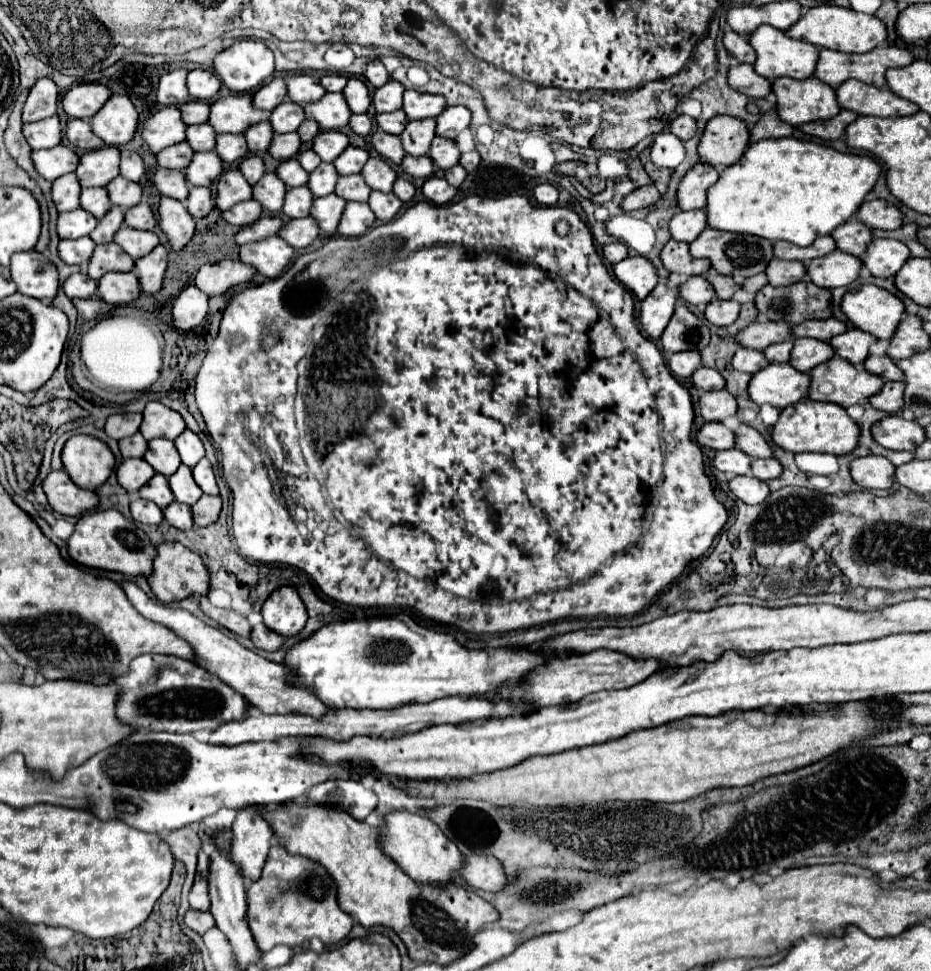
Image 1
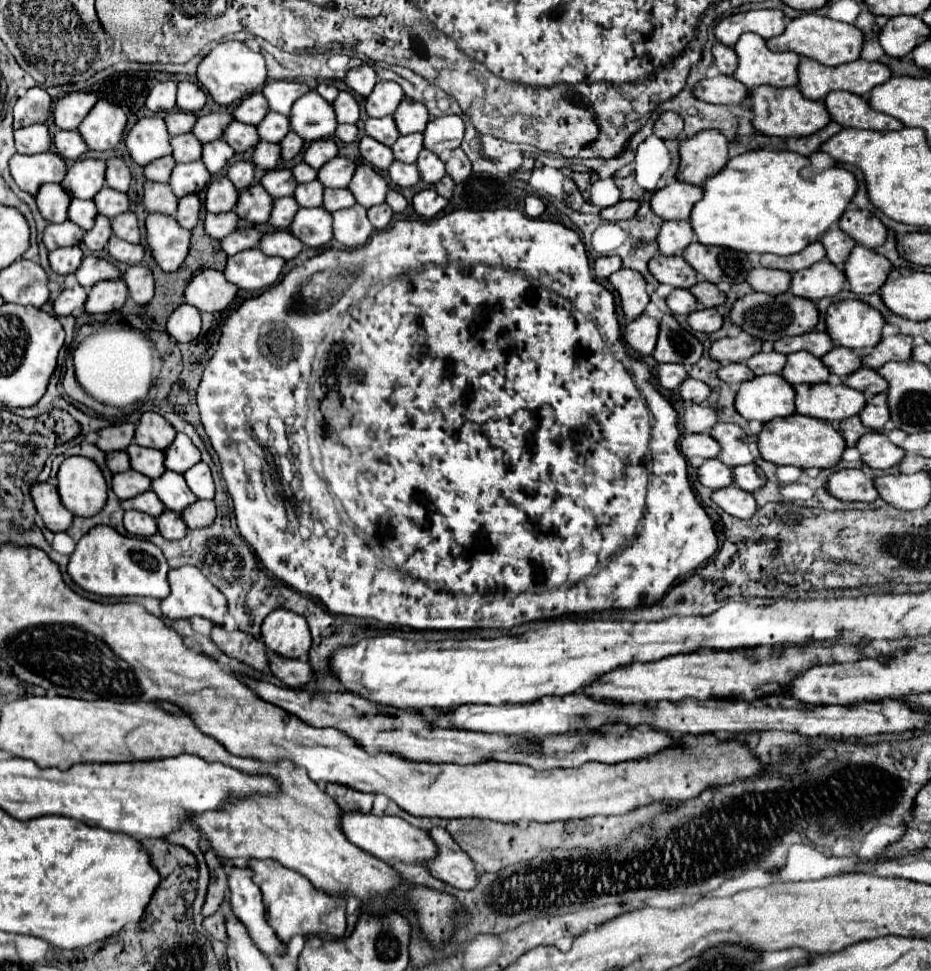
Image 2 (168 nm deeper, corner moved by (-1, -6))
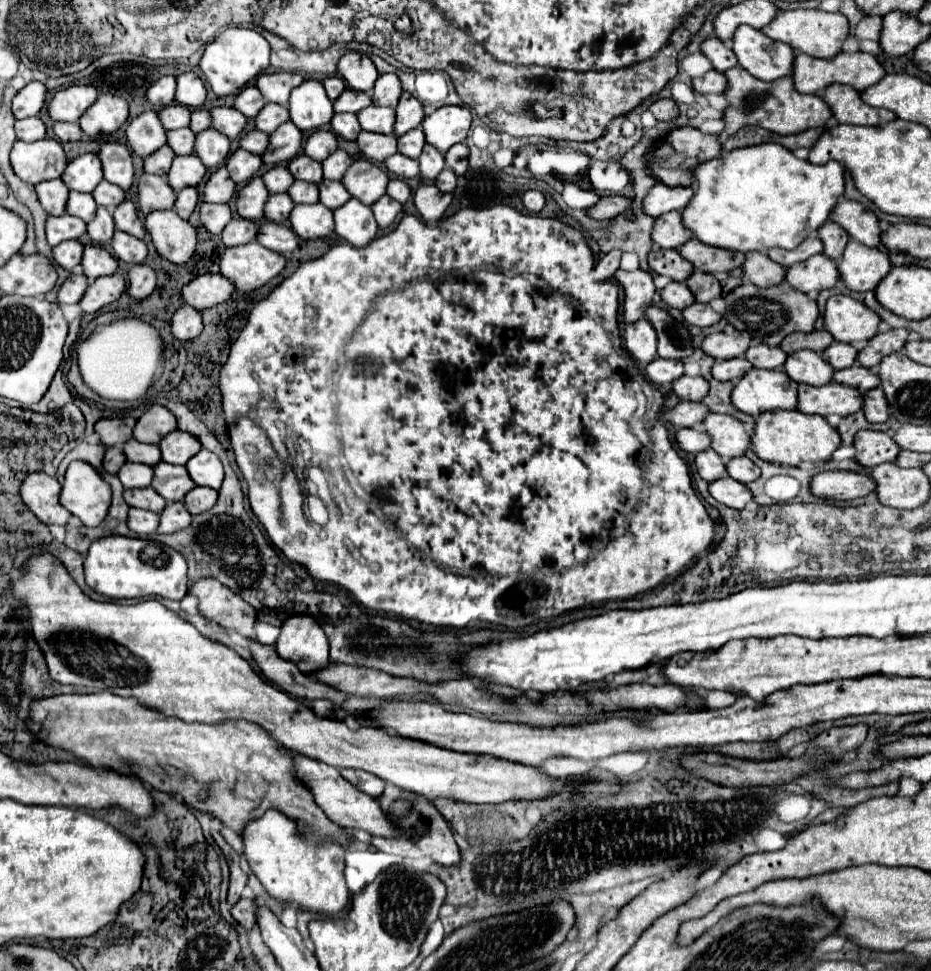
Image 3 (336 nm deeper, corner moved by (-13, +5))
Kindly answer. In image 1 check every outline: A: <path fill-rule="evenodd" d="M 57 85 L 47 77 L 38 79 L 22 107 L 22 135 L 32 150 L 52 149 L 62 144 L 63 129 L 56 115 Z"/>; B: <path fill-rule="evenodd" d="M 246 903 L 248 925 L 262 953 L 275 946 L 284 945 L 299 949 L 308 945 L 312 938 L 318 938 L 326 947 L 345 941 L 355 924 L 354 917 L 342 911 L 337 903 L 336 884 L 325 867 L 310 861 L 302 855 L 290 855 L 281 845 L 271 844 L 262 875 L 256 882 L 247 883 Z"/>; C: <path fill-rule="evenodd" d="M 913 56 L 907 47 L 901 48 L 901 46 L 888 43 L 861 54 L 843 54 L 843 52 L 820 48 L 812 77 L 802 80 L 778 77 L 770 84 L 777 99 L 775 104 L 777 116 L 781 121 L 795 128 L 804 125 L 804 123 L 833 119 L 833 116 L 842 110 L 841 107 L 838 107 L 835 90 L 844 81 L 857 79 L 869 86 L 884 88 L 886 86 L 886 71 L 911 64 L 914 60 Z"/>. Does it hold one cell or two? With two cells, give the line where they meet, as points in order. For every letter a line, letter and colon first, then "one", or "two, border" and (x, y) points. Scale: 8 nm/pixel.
A: two, border (55, 115), (52, 114), (24, 123)
B: one
C: two, border (813, 77), (824, 82), (834, 90)

